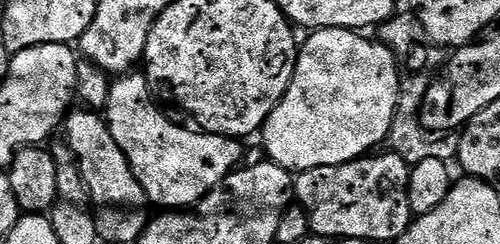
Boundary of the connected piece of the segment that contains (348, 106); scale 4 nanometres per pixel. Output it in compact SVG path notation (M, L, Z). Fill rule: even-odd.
M318 29L311 34L312 37L308 42L299 46L296 55L296 70L292 76L290 87L286 91L286 95L278 103L278 107L274 107L274 111L266 119L262 130L262 138L264 137L264 149L267 160L280 165L283 169L289 171L303 171L313 169L314 167L334 167L342 163L350 163L356 161L359 157L371 154L375 145L383 146L388 140L388 133L391 131L392 120L395 117L396 108L400 97L400 68L396 65L396 56L394 56L386 46L380 44L379 40L370 38L360 31L350 29Z

